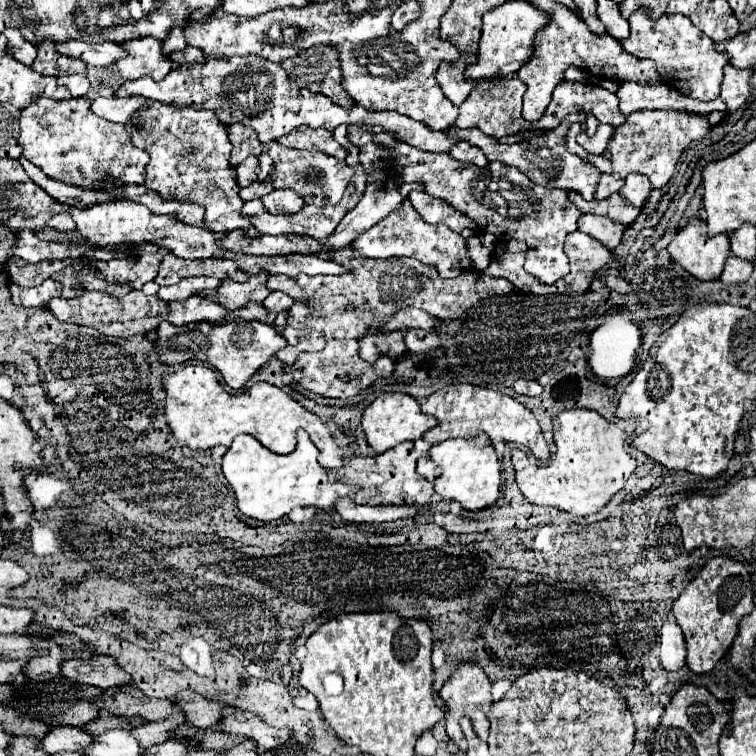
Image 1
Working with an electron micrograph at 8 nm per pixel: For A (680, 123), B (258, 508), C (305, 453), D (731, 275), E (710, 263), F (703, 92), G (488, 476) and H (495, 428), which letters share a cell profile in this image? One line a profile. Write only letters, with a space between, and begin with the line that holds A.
A
B C
D
E
F
G
H

